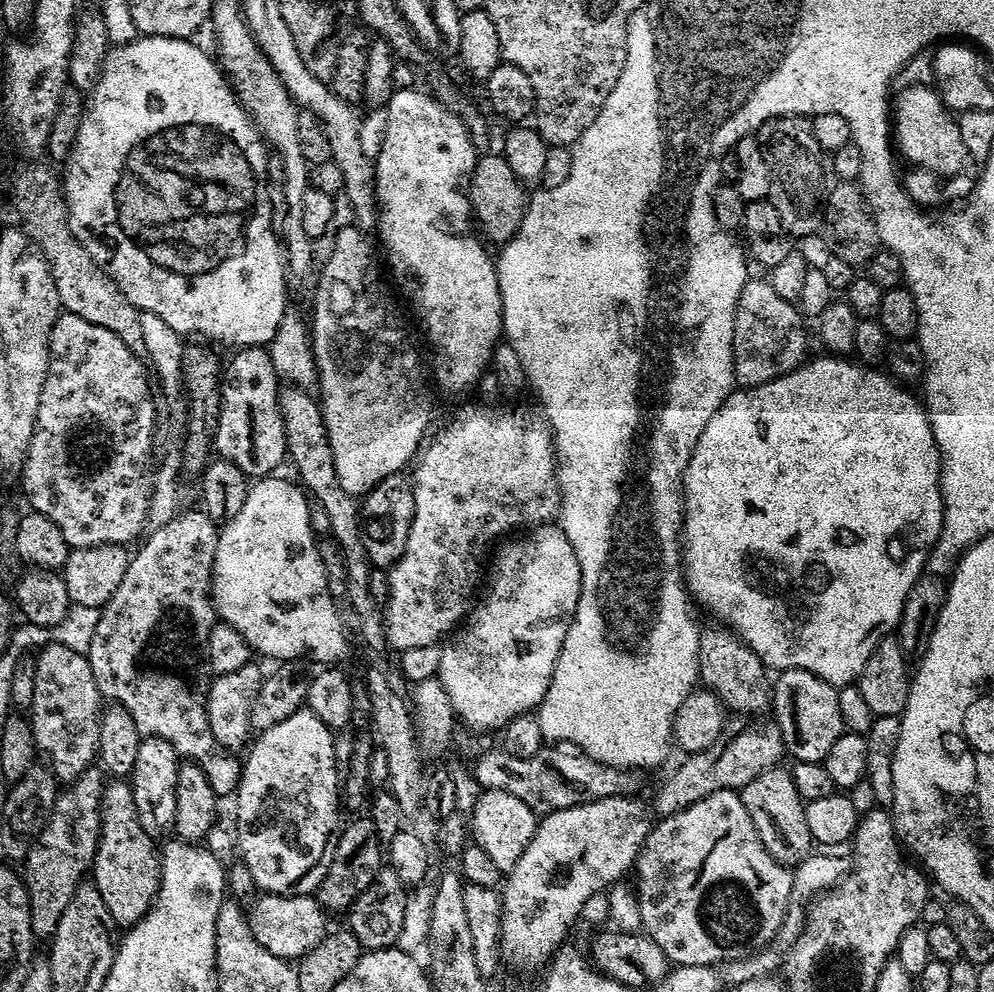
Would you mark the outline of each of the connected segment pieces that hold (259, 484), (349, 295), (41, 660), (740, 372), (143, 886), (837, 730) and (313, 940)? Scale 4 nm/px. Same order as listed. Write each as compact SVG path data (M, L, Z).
M273 474L257 479L255 483L249 487L248 497L242 510L238 511L233 520L225 523L220 528L220 541L218 542L218 550L214 558L214 566L212 567L212 595L219 616L219 619L225 624L234 626L234 630L238 630L238 634L242 634L242 638L246 638L246 642L252 647L253 653L269 656L275 662L304 662L305 659L317 660L320 666L332 666L340 660L348 652L348 636L344 633L344 620L340 617L340 612L336 609L338 604L337 597L333 596L328 588L328 575L324 569L324 563L320 557L320 544L316 536L312 533L312 516L308 513L309 497L306 495L305 489L299 483L291 484L288 480L283 480L280 474Z
M349 226L335 233L332 256L323 261L318 272L314 289L316 321L311 321L310 335L320 371L318 396L323 404L338 482L342 482L342 490L346 490L346 494L363 498L371 488L378 486L378 482L382 482L382 478L401 471L405 467L403 464L417 455L425 439L428 419L432 416L432 392L428 389L430 376L424 373L424 360L412 345L404 329L404 320L380 277L376 252L359 231L363 232L359 227Z
M49 643L35 657L34 700L30 721L37 749L49 760L57 781L73 782L97 763L100 750L102 697L87 655L62 644Z
M767 279L747 280L742 286L742 294L738 294L734 314L732 365L736 384L741 389L757 388L800 367L809 355L808 336L804 333L803 322L799 307L784 300Z
M120 778L105 783L102 808L100 846L96 849L90 876L102 894L114 924L131 926L139 923L156 903L156 896L160 893L162 852L152 836L142 830L142 822L138 822L138 806L134 802L131 783Z
M786 668L775 677L772 685L771 715L782 734L784 751L796 762L823 762L830 746L845 732L842 713L838 710L837 685L827 684L810 670Z
M260 894L252 902L252 909L249 907L246 915L254 938L258 938L258 942L262 942L262 946L266 946L266 950L270 950L270 954L283 960L299 961L300 957L305 956L310 950L314 950L314 946L318 946L318 942L322 942L322 938L329 931L329 917L323 906L316 901L315 895Z

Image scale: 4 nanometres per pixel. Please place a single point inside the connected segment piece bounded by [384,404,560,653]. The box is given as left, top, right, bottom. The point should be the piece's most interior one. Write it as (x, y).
(486, 472)

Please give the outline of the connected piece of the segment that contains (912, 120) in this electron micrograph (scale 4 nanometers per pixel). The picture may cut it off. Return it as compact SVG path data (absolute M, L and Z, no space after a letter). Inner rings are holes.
M929 85L910 86L895 99L892 129L897 151L910 162L940 174L942 178L967 171L970 157L964 146L957 121L951 116L940 95Z

